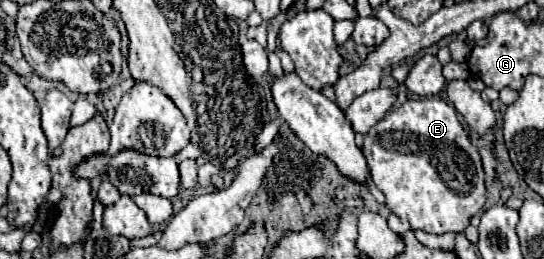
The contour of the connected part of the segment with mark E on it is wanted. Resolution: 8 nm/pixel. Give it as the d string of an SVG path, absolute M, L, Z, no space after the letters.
M440 97L410 99L402 107L392 109L382 121L378 121L370 133L364 135L362 153L368 161L374 185L386 195L388 209L400 219L410 221L412 229L426 233L462 233L470 219L484 207L486 187L484 170L478 149L470 143L456 109Z

